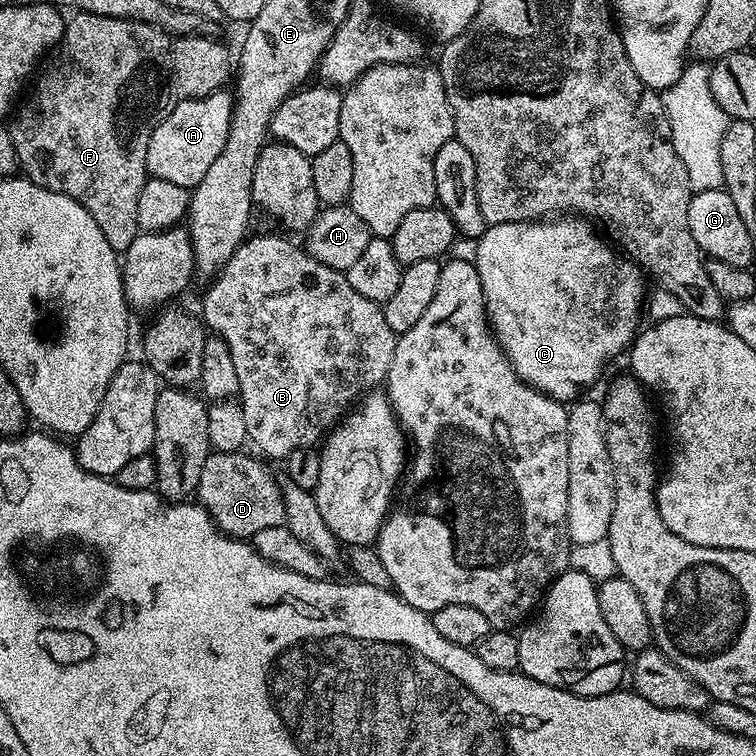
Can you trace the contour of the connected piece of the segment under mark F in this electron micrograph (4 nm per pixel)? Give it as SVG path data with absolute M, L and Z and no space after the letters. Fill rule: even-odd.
M76 12L73 17L73 20L71 17L65 23L64 36L60 39L58 51L55 53L55 55L57 54L56 61L41 74L40 81L37 82L36 89L33 90L32 97L28 100L28 105L20 113L17 111L11 117L13 120L12 124L10 123L10 131L16 151L16 162L19 171L27 179L34 181L38 186L54 190L58 194L66 194L70 198L74 198L74 202L81 204L90 214L90 218L94 218L94 222L98 222L98 230L102 230L102 234L106 234L106 242L110 242L110 246L117 254L123 254L130 246L130 242L134 242L134 238L141 233L138 226L138 194L142 194L144 181L149 179L146 150L150 142L150 134L154 134L156 127L164 121L166 114L170 114L170 110L177 102L172 79L170 36L163 28L141 20L114 18L93 12Z

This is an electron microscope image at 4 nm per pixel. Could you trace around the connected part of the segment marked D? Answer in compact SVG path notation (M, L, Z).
M213 451L202 467L202 476L194 493L195 499L208 511L217 528L238 540L248 540L269 526L284 526L286 506L281 481L272 477L263 459L247 456L247 451Z

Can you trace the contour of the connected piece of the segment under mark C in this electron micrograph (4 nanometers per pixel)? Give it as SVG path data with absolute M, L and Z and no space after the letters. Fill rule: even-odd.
M584 218L502 222L487 225L475 241L474 263L482 282L488 325L500 349L530 387L561 402L575 401L619 352L631 349L646 304L646 276L640 265L617 251L603 235L595 236L591 227Z

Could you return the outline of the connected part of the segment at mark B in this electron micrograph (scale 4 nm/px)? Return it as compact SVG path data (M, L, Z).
M249 235L244 243L238 246L238 250L234 250L234 254L205 287L209 288L204 292L204 312L202 311L203 323L226 342L230 350L230 358L234 358L234 370L238 373L238 386L240 387L238 403L246 418L248 440L251 443L256 443L265 452L263 455L269 461L276 460L276 462L283 461L284 457L299 448L311 448L319 445L325 439L326 433L340 423L345 413L365 393L369 390L379 389L387 381L390 362L394 358L398 339L398 333L390 330L381 305L370 302L370 298L362 298L362 294L358 294L358 290L354 290L354 286L350 286L345 273L334 270L330 266L322 266L322 262L315 260L301 245L299 248L298 245L291 244L287 240L289 237L284 236Z

